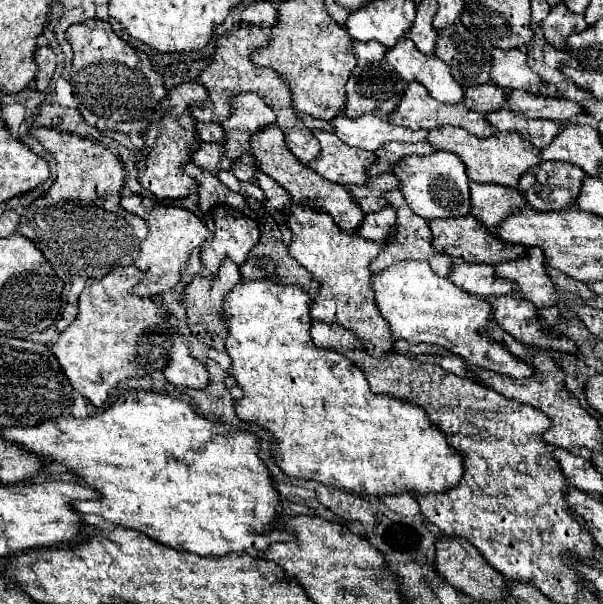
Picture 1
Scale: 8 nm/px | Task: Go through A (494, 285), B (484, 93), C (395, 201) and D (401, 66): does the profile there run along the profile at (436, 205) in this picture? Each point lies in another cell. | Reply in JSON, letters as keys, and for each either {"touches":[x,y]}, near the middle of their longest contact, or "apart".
{"A":"apart","B":"apart","C":{"touches":[408,205]},"D":"apart"}

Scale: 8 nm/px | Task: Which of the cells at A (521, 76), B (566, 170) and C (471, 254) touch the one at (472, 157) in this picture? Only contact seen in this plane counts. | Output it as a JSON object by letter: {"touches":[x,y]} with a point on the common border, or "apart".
{"A":"apart","B":{"touches":[524,172]},"C":"apart"}

